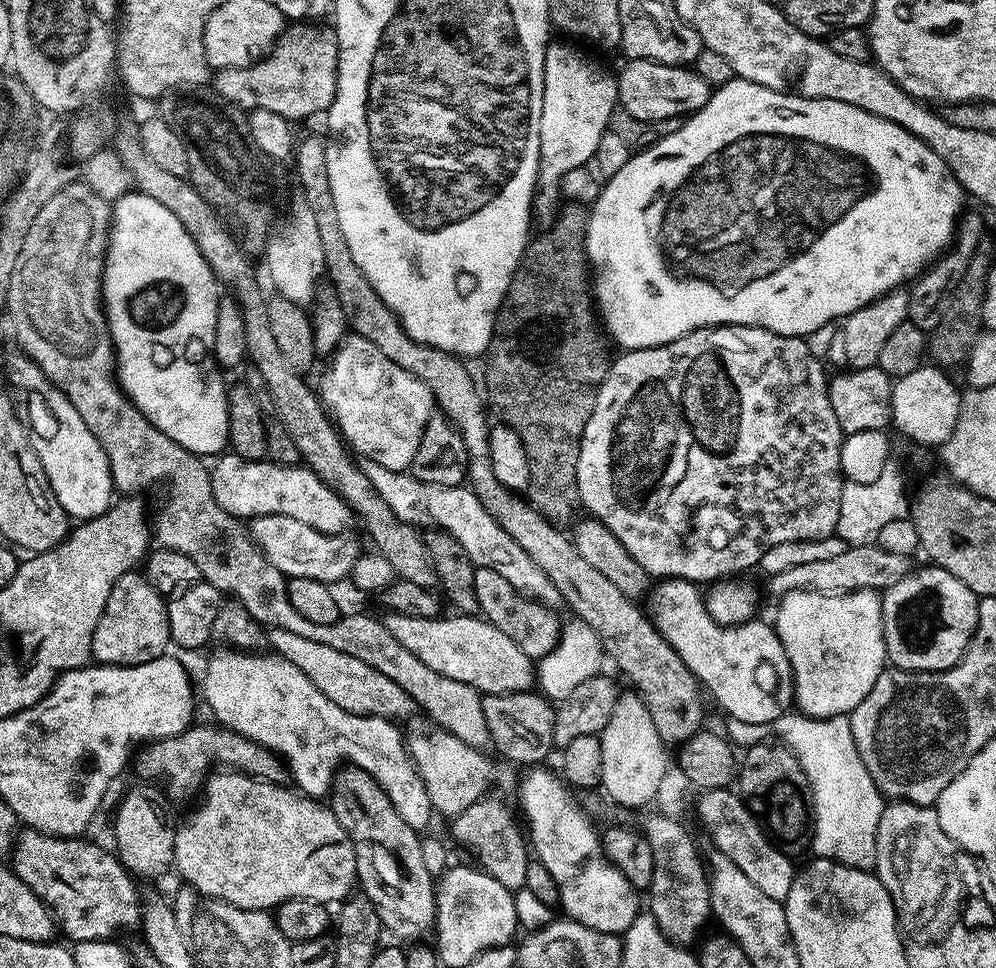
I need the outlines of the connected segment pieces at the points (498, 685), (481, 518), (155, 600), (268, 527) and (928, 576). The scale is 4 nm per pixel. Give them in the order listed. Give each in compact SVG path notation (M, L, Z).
M388 610L382 619L386 630L390 630L390 634L394 634L418 662L426 662L430 670L438 670L438 674L446 674L446 678L454 678L454 682L466 682L481 694L526 692L536 684L533 657L527 656L510 634L502 634L498 626L476 614L452 615L456 616L414 618L410 614Z
M364 460L362 464L366 478L382 494L382 502L402 518L402 522L415 524L421 530L439 530L447 532L468 552L476 568L489 568L497 574L502 574L510 586L514 586L525 596L540 601L541 604L556 606L561 603L560 591L554 586L548 575L526 554L518 542L502 528L482 506L471 487L455 484L442 486L438 482L426 482L412 475L411 471L391 472L386 466L378 466L373 460Z
M133 570L122 574L122 578L114 582L114 590L110 590L110 598L106 598L106 610L102 610L102 618L98 618L98 626L92 635L91 659L98 664L134 666L165 655L169 648L168 606L165 597L160 595L143 571Z
M266 514L265 516L254 516L250 520L250 531L252 540L262 550L264 557L274 566L278 566L280 573L285 578L314 578L323 584L335 585L335 580L340 580L349 575L357 558L362 555L362 547L352 534L333 534L331 532L319 532L306 522L298 522L298 518L286 518L286 514Z
M935 566L910 570L898 582L883 589L880 606L882 608L882 626L884 641L891 667L907 672L941 672L953 668L968 649L972 636L978 626L978 606L980 600L954 574Z

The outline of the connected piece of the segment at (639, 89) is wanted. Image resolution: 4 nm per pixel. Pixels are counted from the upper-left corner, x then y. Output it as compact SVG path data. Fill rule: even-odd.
M628 60L625 65L625 68L618 72L616 94L619 107L625 108L630 114L634 114L634 118L642 118L643 120L661 120L675 116L687 118L693 112L702 110L702 106L706 106L706 102L711 98L714 91L713 85L701 78L695 67L692 66L659 64L653 60Z

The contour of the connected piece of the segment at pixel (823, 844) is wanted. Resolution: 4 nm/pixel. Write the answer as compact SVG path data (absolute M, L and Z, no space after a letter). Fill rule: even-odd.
M787 712L771 725L741 722L730 718L725 733L738 748L749 748L767 741L770 731L798 758L807 776L812 798L813 828L810 850L815 857L836 860L871 871L876 865L878 822L886 802L883 793L866 770L853 740L851 721L845 716L814 719L801 712Z

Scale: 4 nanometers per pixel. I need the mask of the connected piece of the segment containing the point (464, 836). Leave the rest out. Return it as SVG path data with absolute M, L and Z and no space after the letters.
M489 794L478 802L474 802L472 806L466 806L466 810L462 810L462 814L451 817L452 836L464 848L469 848L476 855L475 863L479 865L483 871L489 872L494 878L498 878L498 882L502 882L502 886L517 890L523 889L526 882L526 866L530 859L530 848L526 843L525 833L516 825L512 818L512 812L500 800L495 800L495 795Z

